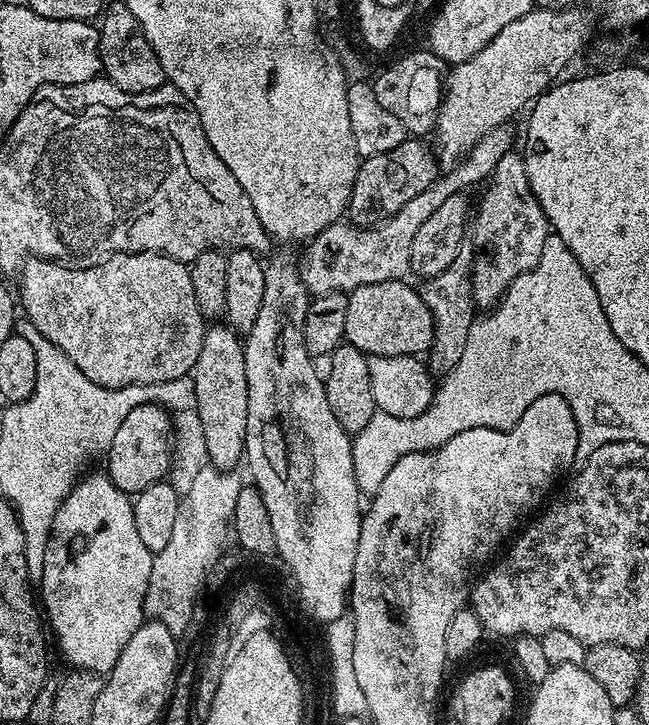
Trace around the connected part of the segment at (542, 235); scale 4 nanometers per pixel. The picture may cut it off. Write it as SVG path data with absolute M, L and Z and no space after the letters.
M519 151L502 154L486 187L488 189L480 200L480 209L477 212L475 209L474 223L470 228L472 300L480 310L495 308L514 278L538 266L542 246L546 246L546 238L550 235L548 219L538 198L534 198L534 190L530 190L526 162Z

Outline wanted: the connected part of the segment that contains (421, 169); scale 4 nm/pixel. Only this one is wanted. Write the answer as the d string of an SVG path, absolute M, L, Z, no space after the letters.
M420 138L406 139L402 146L386 150L386 154L363 157L348 199L347 219L357 226L371 226L388 219L398 210L402 210L402 206L406 206L410 198L422 194L426 186L437 180L436 168L438 169L438 161L435 151L429 145L427 148Z

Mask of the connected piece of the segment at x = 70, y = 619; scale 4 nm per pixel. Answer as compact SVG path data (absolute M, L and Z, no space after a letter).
M107 471L92 472L81 475L76 483L72 485L72 489L68 491L68 496L62 502L62 506L58 510L58 514L54 518L54 526L50 530L50 542L46 546L46 554L42 562L42 574L38 577L40 584L40 592L38 588L38 600L42 605L43 615L52 622L50 624L50 632L56 635L56 640L60 643L60 652L69 660L73 669L82 672L98 672L107 674L118 662L118 654L122 654L122 646L126 646L126 642L130 642L130 637L134 635L134 630L138 630L138 626L144 623L146 617L144 615L144 595L148 589L150 582L150 570L152 569L153 552L146 550L146 545L141 542L138 530L134 527L134 510L132 509L132 500L129 493L118 490L118 486L114 486L114 482L108 476Z

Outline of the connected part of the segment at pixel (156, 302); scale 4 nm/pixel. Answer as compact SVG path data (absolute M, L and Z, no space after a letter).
M117 252L94 266L77 268L54 260L28 258L23 261L19 276L18 304L23 315L28 315L27 323L58 346L98 386L125 388L131 384L174 382L189 375L194 362L198 362L206 321L198 310L185 261L157 252Z

